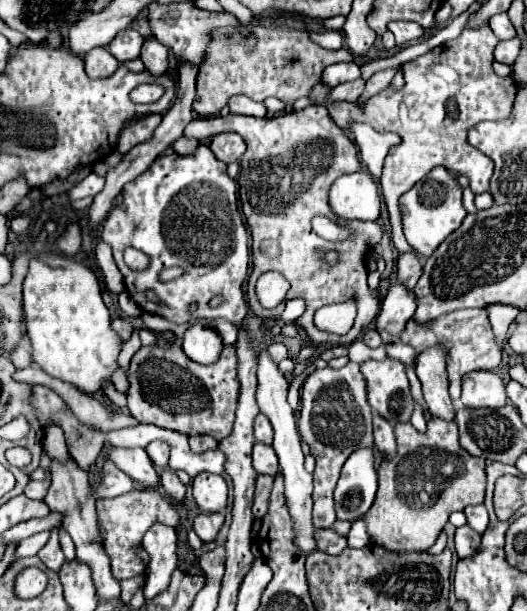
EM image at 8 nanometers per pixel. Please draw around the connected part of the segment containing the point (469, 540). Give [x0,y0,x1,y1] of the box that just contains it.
[455,526,481,558]

